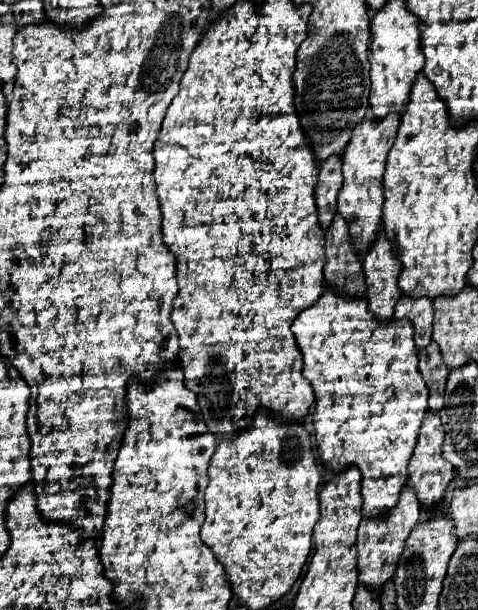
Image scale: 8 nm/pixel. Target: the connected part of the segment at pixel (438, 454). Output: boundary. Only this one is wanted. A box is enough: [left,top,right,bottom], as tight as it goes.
[408,410,454,510]

